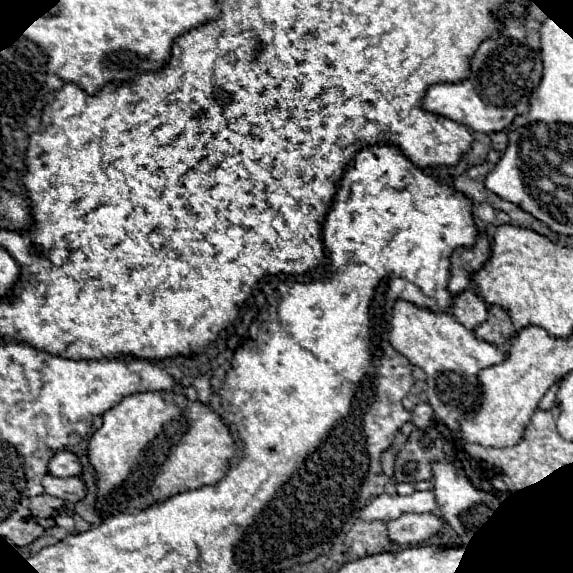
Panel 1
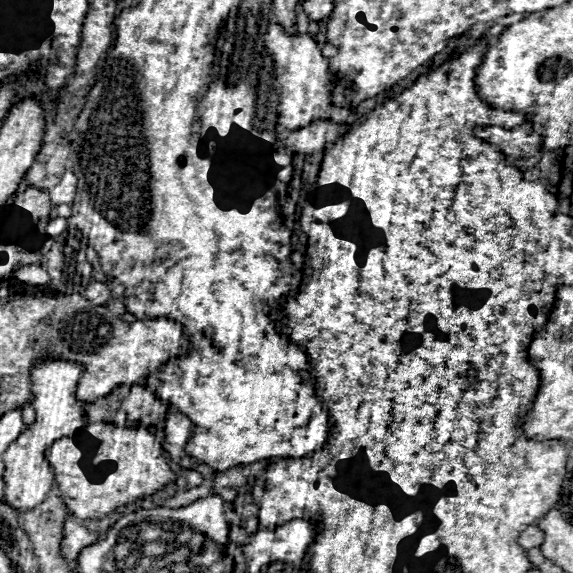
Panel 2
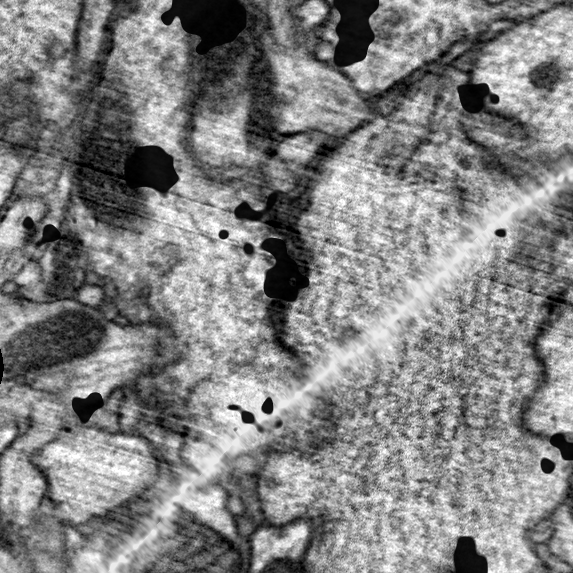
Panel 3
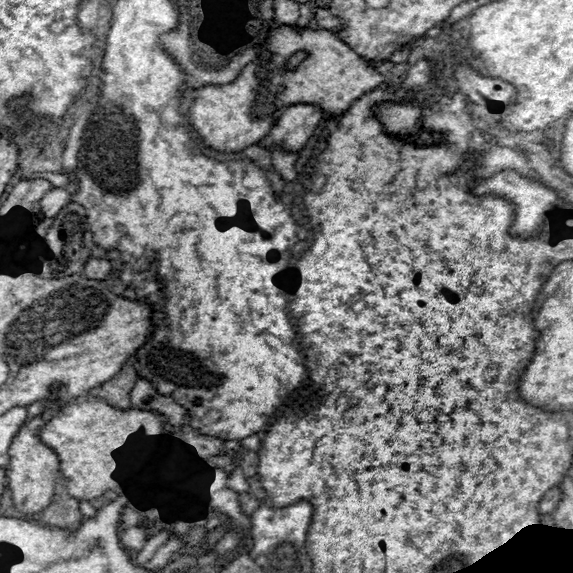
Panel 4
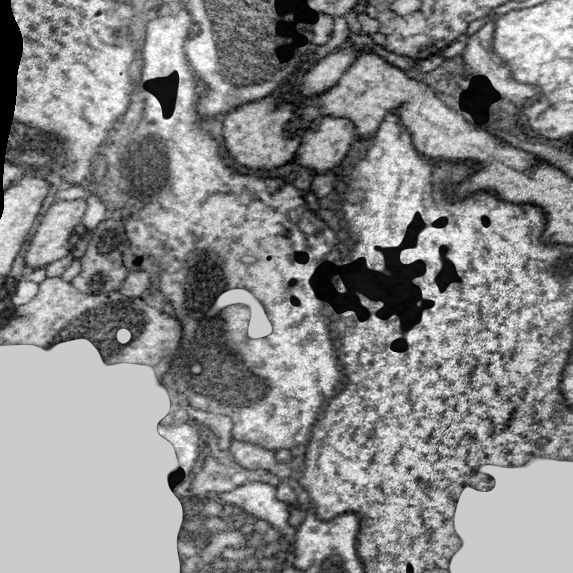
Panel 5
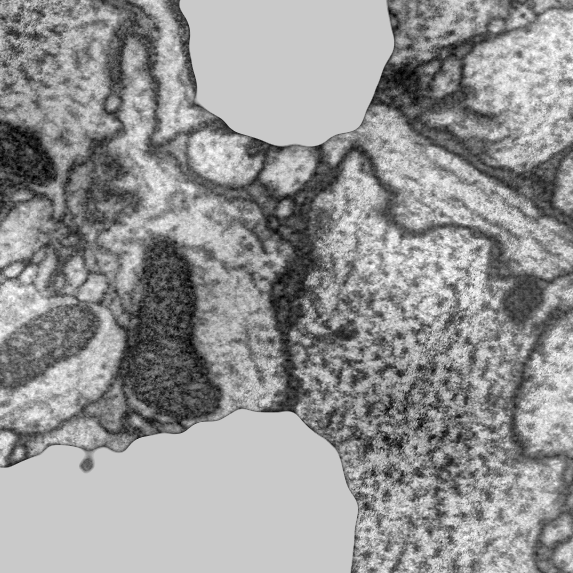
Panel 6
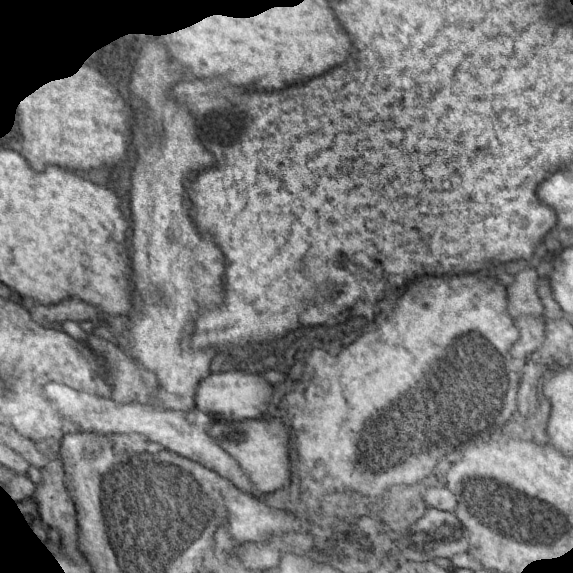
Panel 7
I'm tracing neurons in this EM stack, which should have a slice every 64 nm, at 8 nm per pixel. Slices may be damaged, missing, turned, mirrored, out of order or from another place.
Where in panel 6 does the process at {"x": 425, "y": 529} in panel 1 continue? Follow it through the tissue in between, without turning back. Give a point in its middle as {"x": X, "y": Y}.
{"x": 29, "y": 225}

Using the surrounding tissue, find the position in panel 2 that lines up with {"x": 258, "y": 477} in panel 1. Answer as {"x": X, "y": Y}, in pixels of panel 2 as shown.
{"x": 172, "y": 132}

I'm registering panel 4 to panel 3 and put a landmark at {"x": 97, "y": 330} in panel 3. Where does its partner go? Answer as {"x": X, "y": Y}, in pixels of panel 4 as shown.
{"x": 106, "y": 305}

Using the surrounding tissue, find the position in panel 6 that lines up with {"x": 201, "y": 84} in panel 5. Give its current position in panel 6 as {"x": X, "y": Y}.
{"x": 171, "y": 93}

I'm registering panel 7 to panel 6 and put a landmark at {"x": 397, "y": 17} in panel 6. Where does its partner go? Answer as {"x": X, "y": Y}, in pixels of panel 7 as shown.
{"x": 46, "y": 383}

